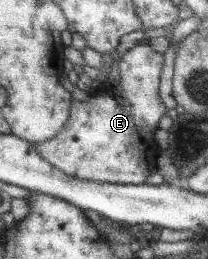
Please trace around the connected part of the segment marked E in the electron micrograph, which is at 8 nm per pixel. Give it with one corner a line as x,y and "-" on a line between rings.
146,42
128,49
119,62
121,90
113,90
106,84
104,93
93,92
89,101
74,99
66,128
57,137
37,143
36,149
46,161
78,179
123,185
147,183
149,174
156,171
157,153
161,150
155,141
155,131
159,129
161,117
167,115
167,104
162,100
160,90
165,64
165,52
154,51

